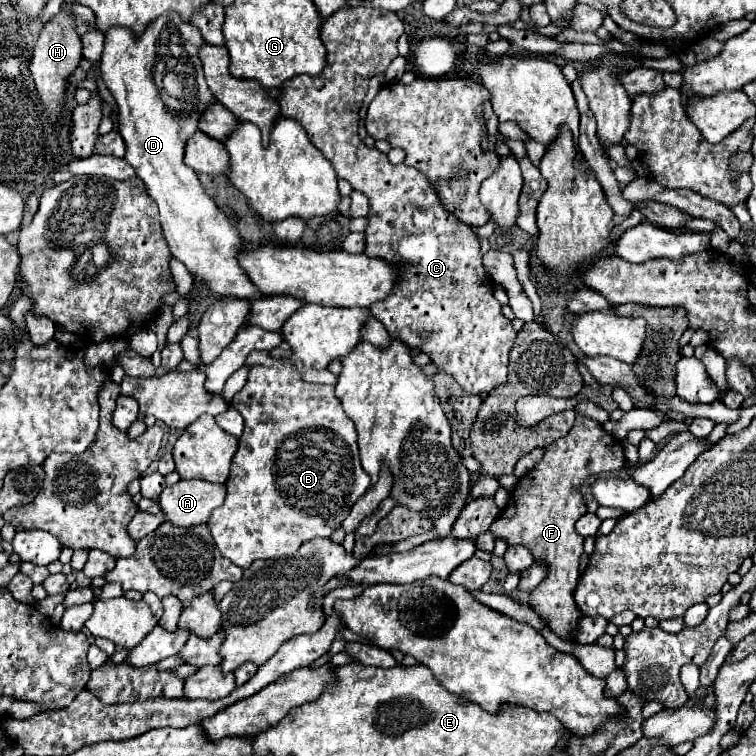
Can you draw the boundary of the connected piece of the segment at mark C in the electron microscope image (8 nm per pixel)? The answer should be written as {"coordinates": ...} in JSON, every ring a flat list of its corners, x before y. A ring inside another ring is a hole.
{"coordinates":[[347,7,337,11,321,23,321,41,327,49,327,63,323,71,315,77,295,75,295,79,289,79,283,83,283,87,279,87,281,95,277,101,281,105,283,117,297,119,307,129,311,143,325,155,325,159,331,161,337,177,349,181,353,189,361,191,369,199,365,253,395,265,401,273,399,281,391,289,391,295,369,307,371,315,385,325,389,335,399,337,411,349,429,353,431,363,435,363,437,369,451,373,463,391,485,397,493,387,507,381,509,351,517,333,511,327,511,321,501,313,501,305,491,293,493,283,481,263,479,239,469,225,459,223,455,215,445,211,443,203,439,203,439,195,435,195,435,189,427,183,427,177,421,171,407,167,405,163,391,165,387,155,375,147,367,147,357,133,359,109,367,95,369,79,377,73,385,73,389,63,397,57,397,39,403,35,403,31,405,27,397,13,385,9]]}

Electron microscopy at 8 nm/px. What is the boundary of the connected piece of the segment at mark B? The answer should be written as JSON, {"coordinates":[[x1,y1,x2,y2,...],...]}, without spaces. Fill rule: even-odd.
{"coordinates":[[265,351,251,353,245,365,249,365,249,379,233,397,233,407,243,415,245,427,229,481,225,483,225,503,207,521,219,551,243,569,257,559,295,555,301,543,313,537,329,537,343,523,345,511,351,511,353,503,371,485,359,461,355,425,343,411,331,385,305,383,289,359,273,359],[309,511,327,511,329,517,319,517,319,513,311,517]]}

